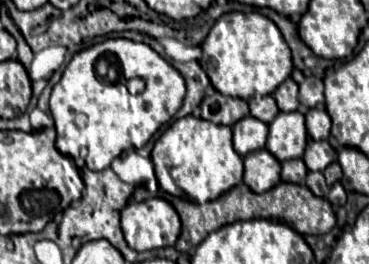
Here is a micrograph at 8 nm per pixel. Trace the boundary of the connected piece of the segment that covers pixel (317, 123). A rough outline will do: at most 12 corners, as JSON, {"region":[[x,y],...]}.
{"region":[[324,108],[304,110],[308,136],[328,140],[330,116]]}

